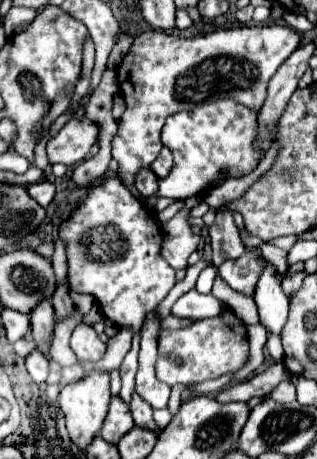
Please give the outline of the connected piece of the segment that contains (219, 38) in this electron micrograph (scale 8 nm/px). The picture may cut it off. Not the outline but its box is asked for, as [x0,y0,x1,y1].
[112,23,300,199]

